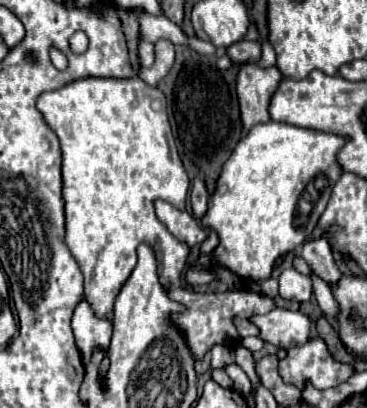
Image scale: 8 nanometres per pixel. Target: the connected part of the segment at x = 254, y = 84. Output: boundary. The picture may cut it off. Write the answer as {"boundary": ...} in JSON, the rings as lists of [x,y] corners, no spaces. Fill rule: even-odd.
{"boundary":[[[244,63],[238,71],[238,101],[242,113],[242,125],[248,131],[250,127],[268,121],[268,105],[282,73],[278,67],[258,67],[258,63]]]}

